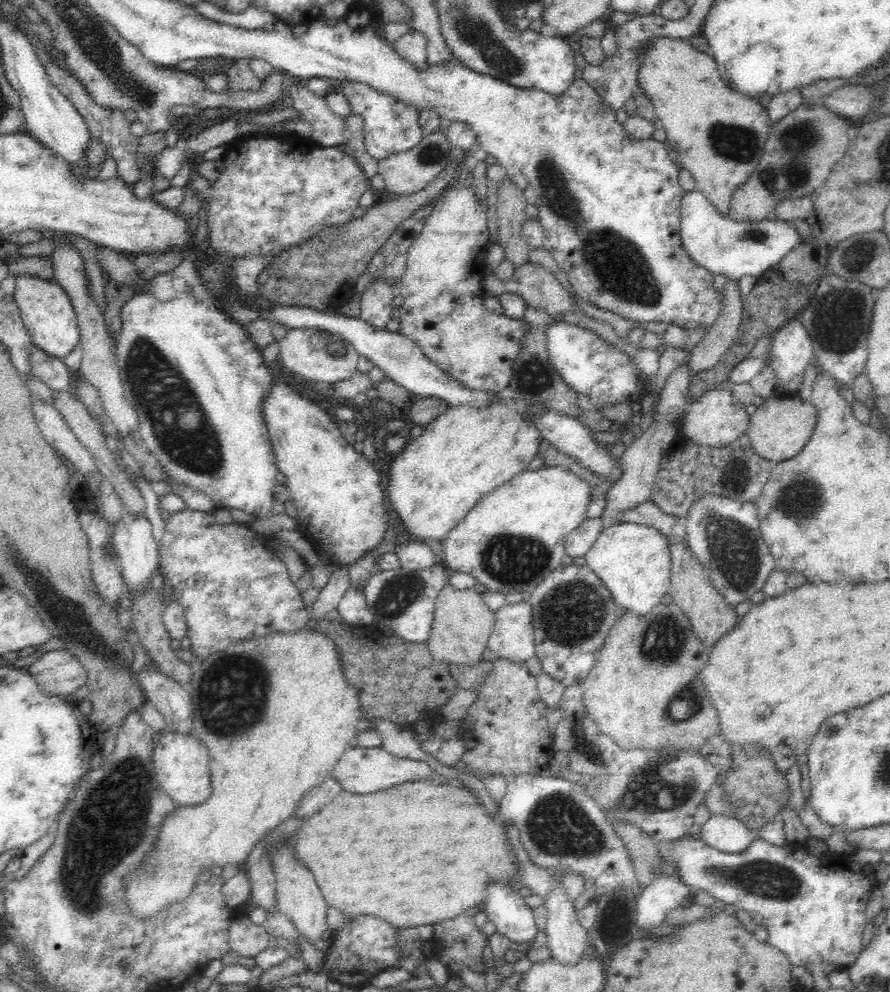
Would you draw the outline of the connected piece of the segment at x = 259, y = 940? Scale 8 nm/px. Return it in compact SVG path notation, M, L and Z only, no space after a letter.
M248 917L231 922L229 950L251 963L253 957L271 946L269 932L264 926L256 926Z

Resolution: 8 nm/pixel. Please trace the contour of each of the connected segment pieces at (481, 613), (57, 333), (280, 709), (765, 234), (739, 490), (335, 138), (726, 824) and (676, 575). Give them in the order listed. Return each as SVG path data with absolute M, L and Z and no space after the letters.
M448 582L437 596L434 620L425 641L432 658L448 664L474 666L488 658L487 644L495 625L495 612L480 599L473 589L458 590Z
M30 276L18 277L15 302L34 346L46 352L47 355L65 358L80 343L76 310L65 290L57 284L55 279L39 280Z
M306 628L297 633L273 632L268 636L261 636L257 639L232 643L224 651L217 652L216 655L209 656L201 662L198 670L193 673L189 690L193 712L193 724L189 733L202 741L208 748L211 771L210 796L207 796L207 800L200 805L194 807L178 806L174 812L169 813L161 823L162 826L158 828L158 834L156 834L156 840L154 840L152 848L146 852L144 860L136 866L138 872L124 878L124 882L126 882L126 902L128 902L130 910L134 912L136 919L152 918L168 907L187 899L194 892L194 888L198 884L198 878L202 874L210 874L212 868L219 867L224 870L224 867L228 865L244 868L254 845L266 837L271 830L282 824L284 820L294 817L298 812L298 808L301 807L304 795L308 791L313 791L314 788L318 788L328 778L332 777L332 772L334 772L338 760L341 760L344 752L349 748L349 741L360 732L358 723L364 718L364 708L359 700L356 688L352 687L342 676L342 665L340 665L340 659L338 659L338 651L334 649L334 641L320 631L312 631Z
M698 189L685 193L681 200L680 236L682 247L695 264L712 275L723 275L727 282L739 282L745 276L762 278L766 272L775 269L784 256L798 244L798 231L783 219L761 221L733 221L722 214Z
M747 434L720 448L699 445L692 439L681 437L673 441L662 457L650 501L662 512L680 518L688 514L696 499L708 493L754 502L774 466L772 461L763 459L754 451Z
M292 79L284 89L284 97L292 98L295 109L313 128L313 139L322 147L346 145L350 139L346 117L336 116L324 97L310 92L304 83Z
M711 816L698 833L706 844L726 854L744 852L752 842L758 839L758 831L752 830L737 818Z
M670 538L668 549L670 549L671 583L667 598L686 613L694 628L694 634L706 647L711 648L736 626L738 617L736 617L734 607L730 607L724 597L714 588L709 572L700 564L683 540Z

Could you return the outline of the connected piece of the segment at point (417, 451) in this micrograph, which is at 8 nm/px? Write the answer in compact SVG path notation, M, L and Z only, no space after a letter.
M507 392L502 402L475 410L468 406L449 408L430 424L427 424L419 437L407 441L402 450L391 456L388 464L388 496L390 506L399 518L403 528L415 542L429 546L431 542L446 540L449 532L461 522L468 511L482 496L492 492L494 488L502 486L512 480L519 472L526 469L530 460L538 452L538 444L542 442L542 435L534 425L528 425L524 418L528 414L540 414L547 409L541 404L529 404L514 399Z

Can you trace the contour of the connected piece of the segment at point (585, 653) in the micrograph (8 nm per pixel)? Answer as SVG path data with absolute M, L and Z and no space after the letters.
M560 565L555 568L529 595L532 607L532 626L535 640L535 656L542 665L542 672L557 679L564 688L581 684L598 658L610 629L616 624L617 604L604 583L594 575L588 565Z

